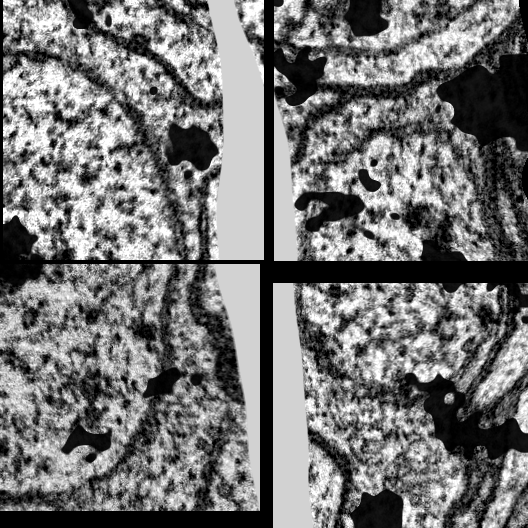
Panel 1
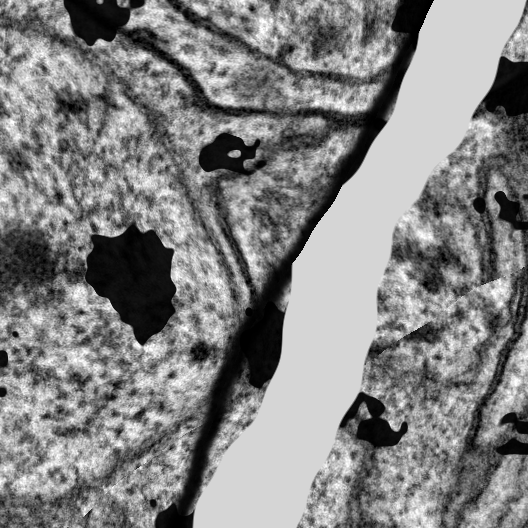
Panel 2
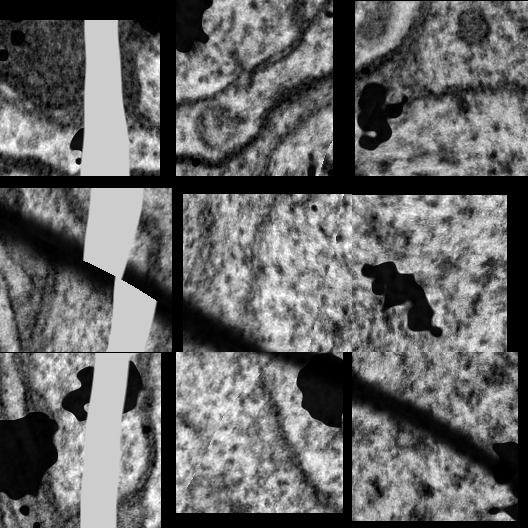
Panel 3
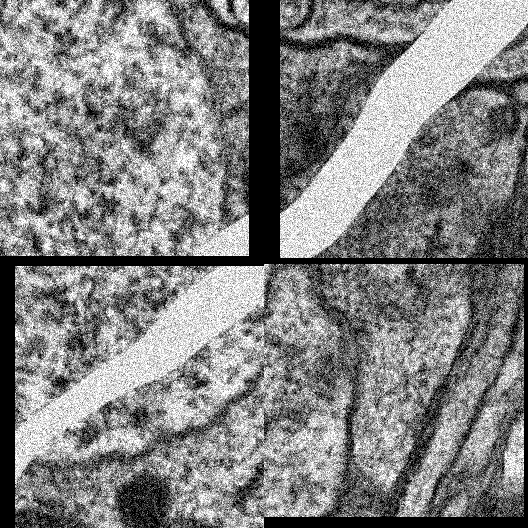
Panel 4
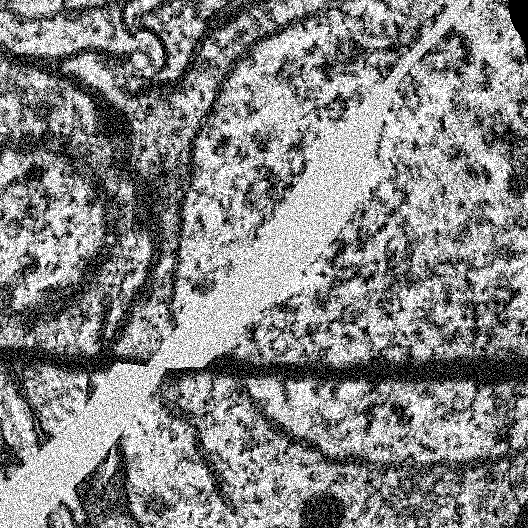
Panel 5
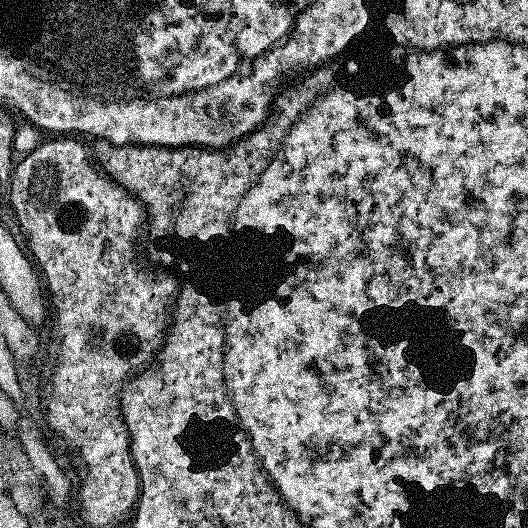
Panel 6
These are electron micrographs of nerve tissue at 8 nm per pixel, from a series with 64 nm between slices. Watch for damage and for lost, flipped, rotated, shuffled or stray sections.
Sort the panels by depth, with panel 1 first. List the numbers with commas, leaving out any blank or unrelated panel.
1, 2, 5, 4, 3, 6

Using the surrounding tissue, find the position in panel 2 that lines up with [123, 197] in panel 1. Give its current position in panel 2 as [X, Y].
[139, 189]

